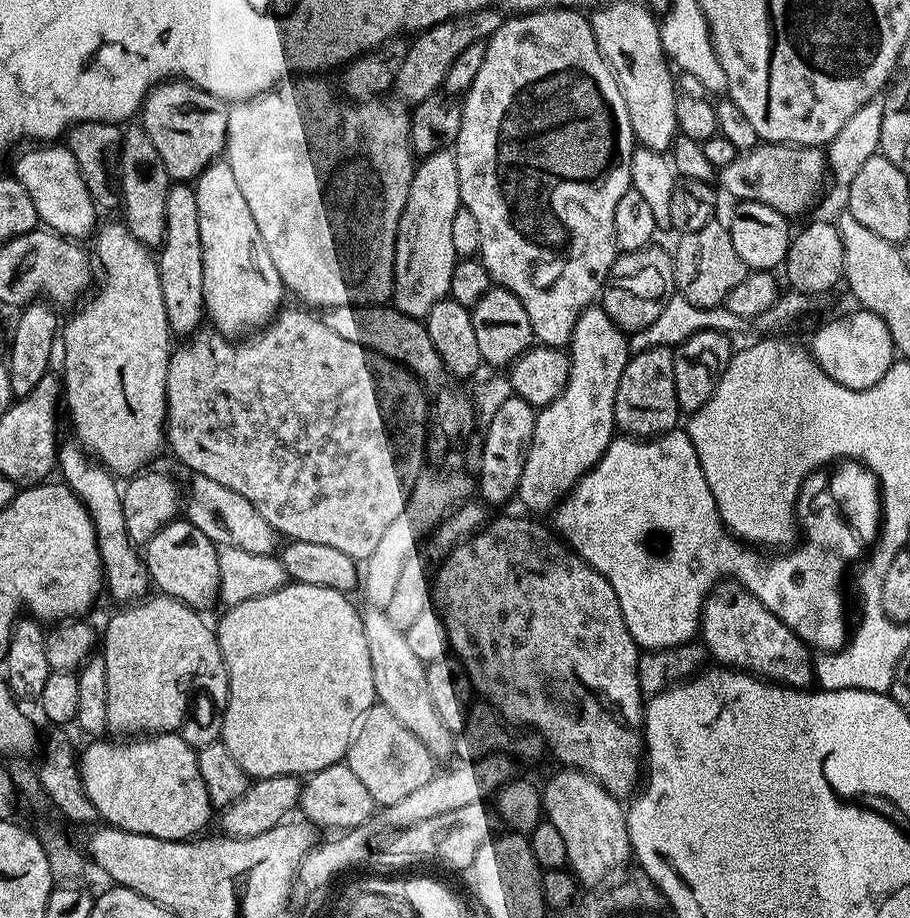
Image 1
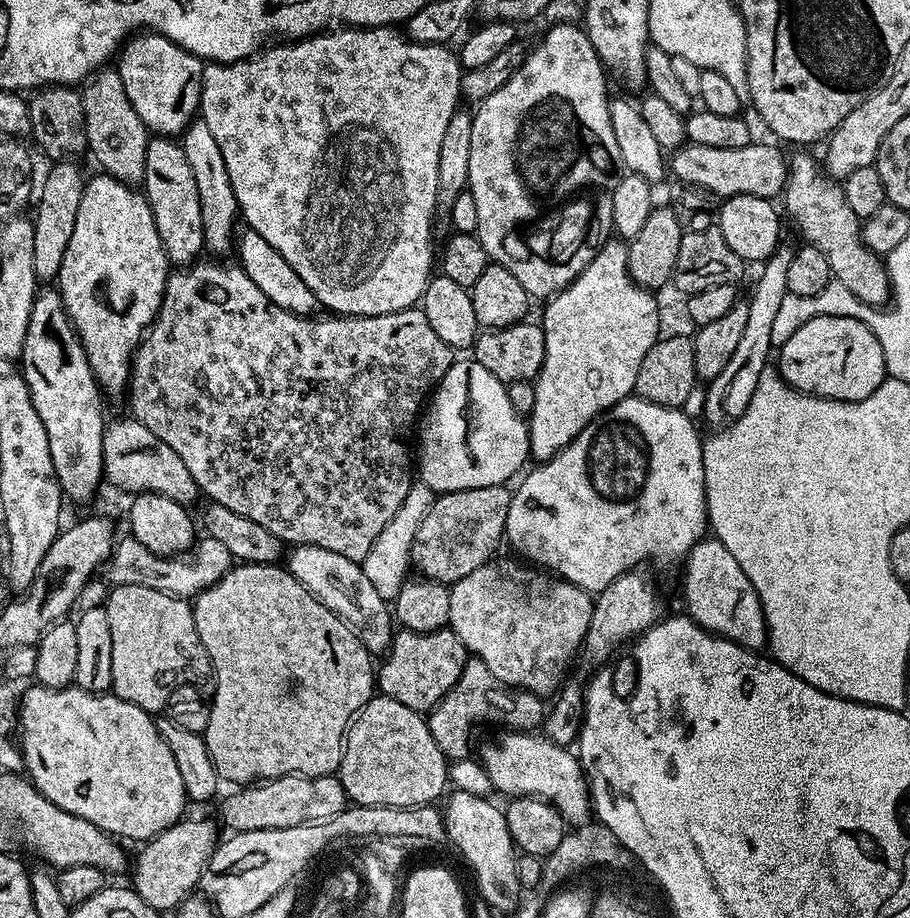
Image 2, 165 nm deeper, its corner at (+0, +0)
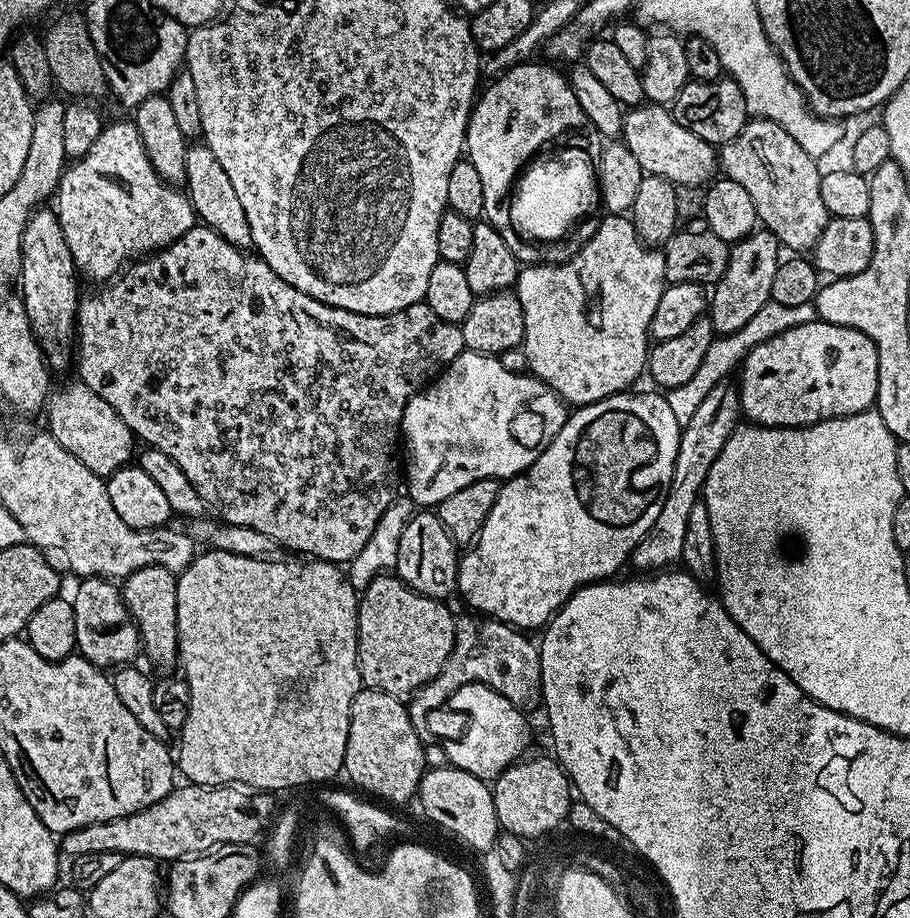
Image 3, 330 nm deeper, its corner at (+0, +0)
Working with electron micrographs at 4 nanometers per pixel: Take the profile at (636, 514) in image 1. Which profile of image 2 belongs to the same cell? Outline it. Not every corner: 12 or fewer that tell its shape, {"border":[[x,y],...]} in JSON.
{"border":[[635,394],[513,491],[589,594],[710,528],[693,417]]}

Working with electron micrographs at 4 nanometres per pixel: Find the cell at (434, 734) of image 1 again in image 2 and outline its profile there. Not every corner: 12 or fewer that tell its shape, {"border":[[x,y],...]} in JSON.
{"border":[[297,544],[286,567],[364,643],[392,646],[394,616],[361,561]]}

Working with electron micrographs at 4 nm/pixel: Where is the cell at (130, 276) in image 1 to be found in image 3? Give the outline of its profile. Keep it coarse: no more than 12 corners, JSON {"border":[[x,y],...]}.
{"border":[[135,123],[54,197],[77,273],[111,281],[197,227]]}

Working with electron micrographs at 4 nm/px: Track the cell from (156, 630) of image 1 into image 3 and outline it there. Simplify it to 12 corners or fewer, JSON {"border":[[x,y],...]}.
{"border":[[134,570],[124,604],[160,668],[178,660],[177,573]]}

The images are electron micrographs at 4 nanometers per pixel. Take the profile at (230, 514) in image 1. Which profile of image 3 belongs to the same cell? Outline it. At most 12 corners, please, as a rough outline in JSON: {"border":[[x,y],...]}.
{"border":[[83,382],[49,395],[47,431],[105,478],[133,463],[118,410]]}

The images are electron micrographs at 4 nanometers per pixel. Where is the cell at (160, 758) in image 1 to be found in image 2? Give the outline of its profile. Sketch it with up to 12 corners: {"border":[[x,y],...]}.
{"border":[[32,686],[27,779],[113,838],[147,842],[189,803],[147,712]]}

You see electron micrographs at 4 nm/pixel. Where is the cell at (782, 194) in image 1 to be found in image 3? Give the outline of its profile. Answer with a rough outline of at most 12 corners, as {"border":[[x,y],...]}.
{"border":[[667,107],[625,111],[622,142],[645,174],[704,186],[717,149]]}

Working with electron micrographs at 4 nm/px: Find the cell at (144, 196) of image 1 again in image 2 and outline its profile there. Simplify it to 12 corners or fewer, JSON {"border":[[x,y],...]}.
{"border":[[115,67],[82,88],[87,151],[139,185],[150,133]]}

